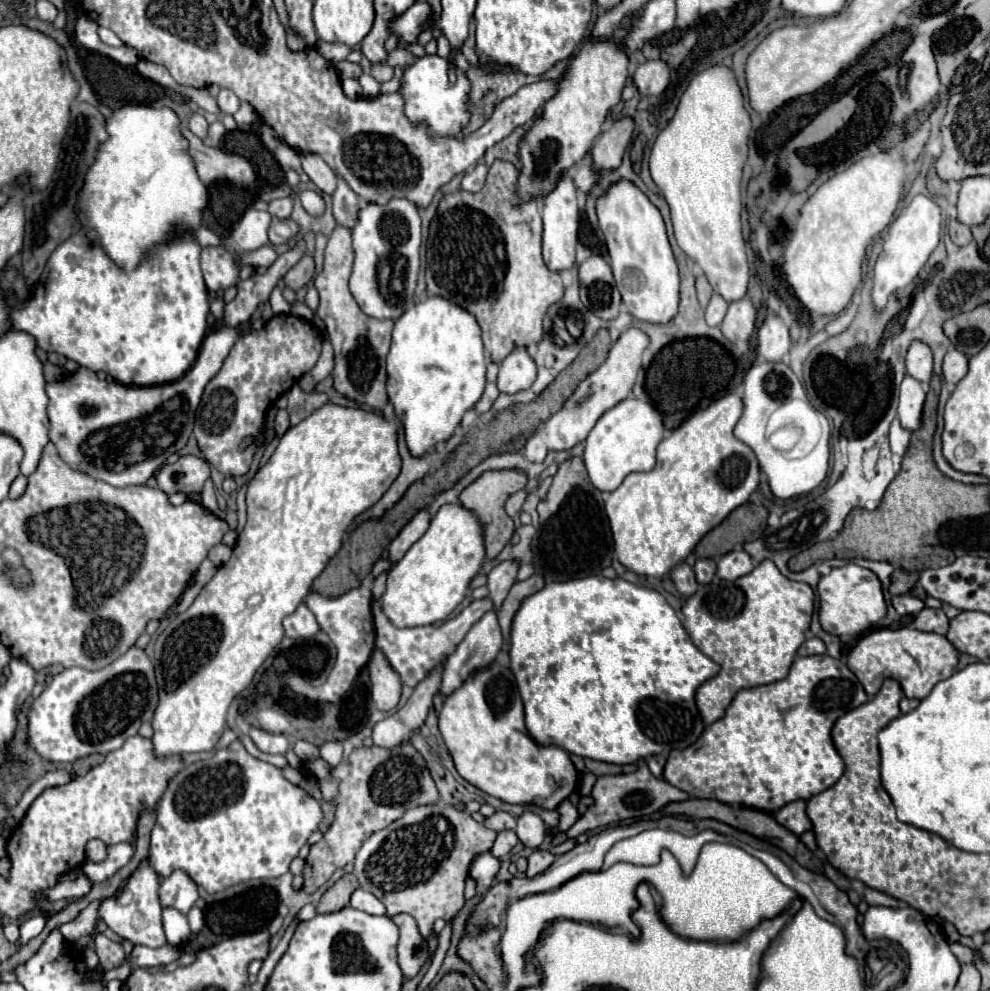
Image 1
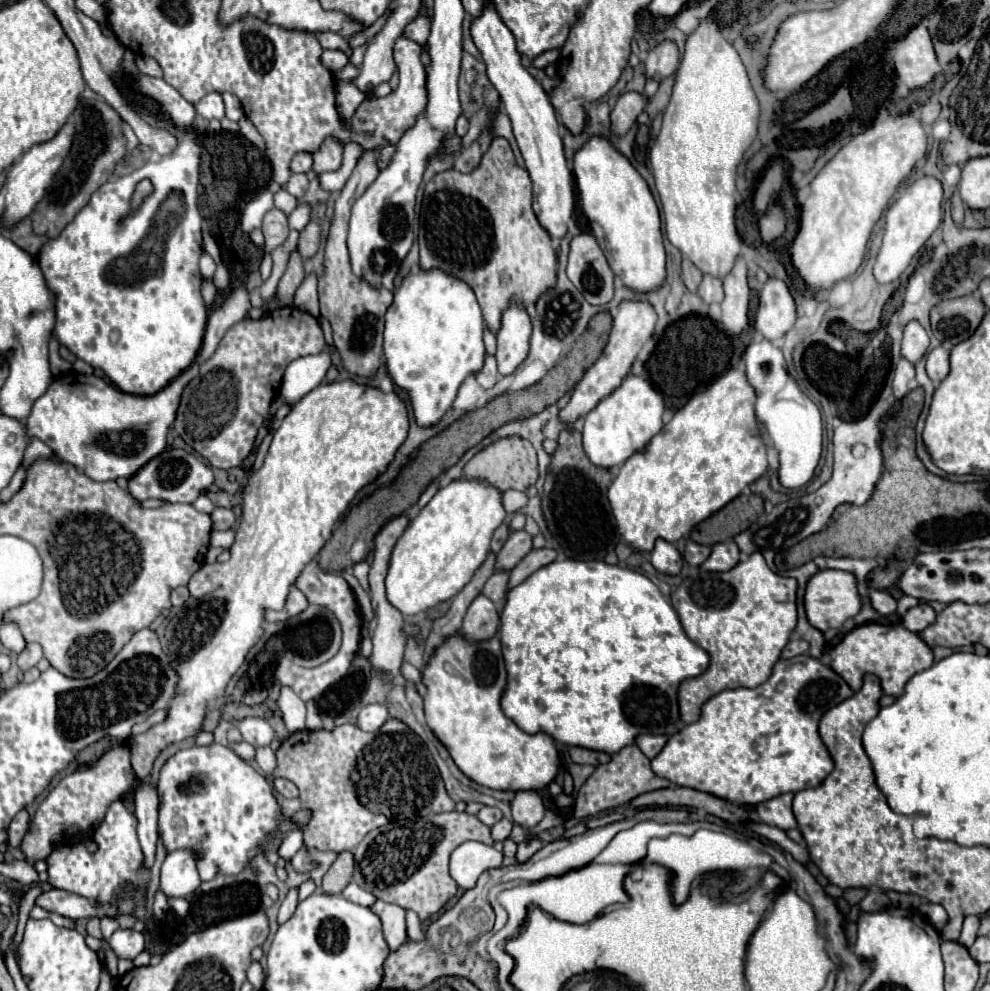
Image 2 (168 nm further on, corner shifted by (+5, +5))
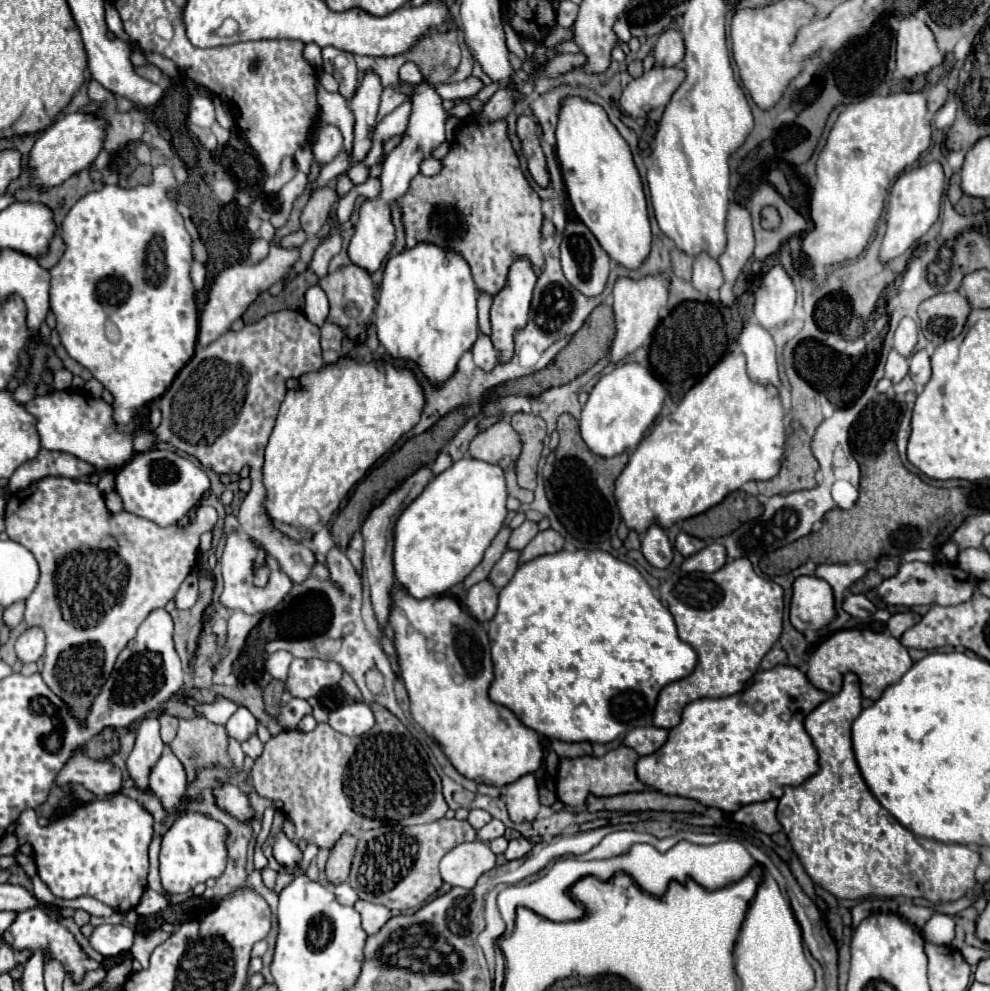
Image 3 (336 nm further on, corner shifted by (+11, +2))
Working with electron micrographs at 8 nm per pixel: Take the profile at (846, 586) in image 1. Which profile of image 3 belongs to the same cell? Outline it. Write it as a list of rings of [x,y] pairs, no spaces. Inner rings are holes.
[[[798,577],[790,603],[790,623],[798,631],[822,629],[836,617],[834,591],[820,577]]]

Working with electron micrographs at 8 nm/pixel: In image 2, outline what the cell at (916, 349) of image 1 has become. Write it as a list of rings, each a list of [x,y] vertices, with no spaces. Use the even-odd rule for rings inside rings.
[[[916,320],[908,322],[908,326],[904,328],[904,338],[902,338],[902,356],[910,360],[912,364],[916,364],[926,354],[928,344],[930,340],[924,326]]]

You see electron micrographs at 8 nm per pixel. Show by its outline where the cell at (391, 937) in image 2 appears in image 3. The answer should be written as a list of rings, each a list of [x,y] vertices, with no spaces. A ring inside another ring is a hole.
[[[358,901],[354,907],[356,907],[356,911],[362,915],[362,927],[364,927],[364,931],[366,931],[368,935],[378,933],[378,931],[388,923],[388,919],[392,917],[390,909],[378,905],[378,903]]]

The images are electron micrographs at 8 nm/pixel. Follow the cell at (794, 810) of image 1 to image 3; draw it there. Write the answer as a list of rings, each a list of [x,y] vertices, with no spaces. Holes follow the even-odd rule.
[[[768,799],[768,801],[762,801],[762,803],[752,803],[752,805],[740,807],[732,815],[732,819],[736,823],[744,823],[744,825],[756,827],[758,831],[762,831],[766,835],[772,835],[772,833],[782,831],[782,825],[776,819],[776,809],[778,809],[778,801],[776,799]]]

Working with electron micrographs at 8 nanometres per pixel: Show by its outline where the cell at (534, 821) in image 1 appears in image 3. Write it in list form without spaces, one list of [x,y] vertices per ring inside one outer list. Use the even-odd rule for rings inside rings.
[[[524,775],[516,783],[506,785],[502,791],[504,791],[508,815],[514,823],[536,819],[540,811],[540,801],[538,801],[538,787],[534,775]]]

